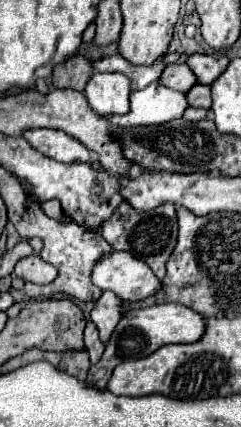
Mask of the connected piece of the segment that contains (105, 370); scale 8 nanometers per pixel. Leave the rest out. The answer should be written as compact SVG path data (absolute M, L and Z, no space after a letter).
M162 303L162 305L152 305L152 307L128 311L120 319L112 339L108 341L100 363L90 367L86 381L96 389L104 389L110 375L112 375L112 369L118 363L128 361L132 357L134 359L148 357L150 353L154 353L156 349L160 349L162 345L168 345L168 343L194 343L194 341L200 341L204 329L206 329L206 323L204 323L202 315L194 313L190 307L184 307L180 303Z

